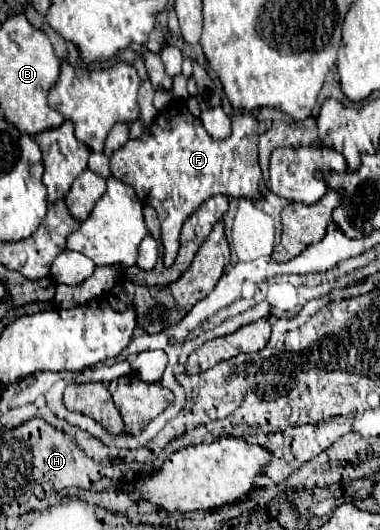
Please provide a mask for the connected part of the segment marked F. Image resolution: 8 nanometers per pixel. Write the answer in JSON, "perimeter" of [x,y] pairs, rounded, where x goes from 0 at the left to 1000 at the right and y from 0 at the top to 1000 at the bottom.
{"perimeter":[[[461,189],[445,200],[434,200],[418,219],[403,230],[403,242],[376,249],[371,260],[339,264],[324,279],[292,291],[292,325],[318,343],[334,343],[350,351],[361,374],[376,385],[392,385],[413,396],[418,419],[424,419],[424,457],[429,457],[429,498],[445,506],[466,483],[471,472],[471,438],[482,419],[555,370],[587,366],[597,374],[682,374],[682,340],[687,340],[687,317],[676,306],[676,264],[682,264],[682,230],[671,219],[624,211],[608,219],[613,230],[613,253],[597,264],[561,264],[524,223],[503,219],[492,211],[487,192]]]}

